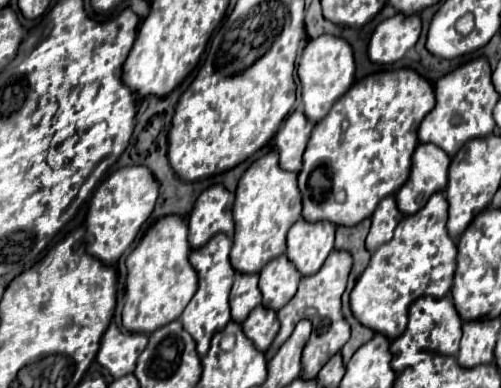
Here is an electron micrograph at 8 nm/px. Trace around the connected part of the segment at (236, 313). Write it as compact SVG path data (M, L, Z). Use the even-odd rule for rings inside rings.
M236 274L234 286L230 292L230 308L232 308L232 320L244 322L244 318L250 314L252 308L256 308L262 302L262 294L258 288L258 274Z

